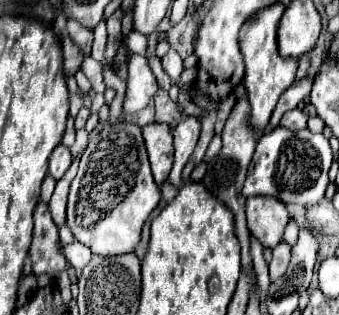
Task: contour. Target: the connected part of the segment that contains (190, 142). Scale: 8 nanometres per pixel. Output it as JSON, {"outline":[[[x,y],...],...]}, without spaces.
{"outline":[[[184,116],[180,120],[180,124],[172,130],[172,134],[174,134],[174,166],[172,166],[172,172],[170,172],[170,182],[176,188],[182,186],[182,182],[180,182],[182,168],[188,162],[196,142],[198,142],[200,128],[202,126],[200,126],[200,118],[198,116]]]}

